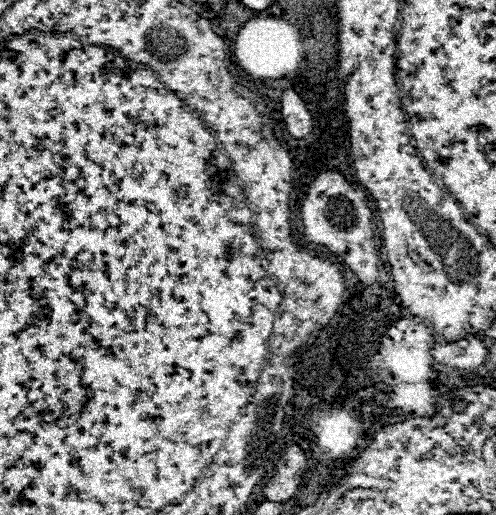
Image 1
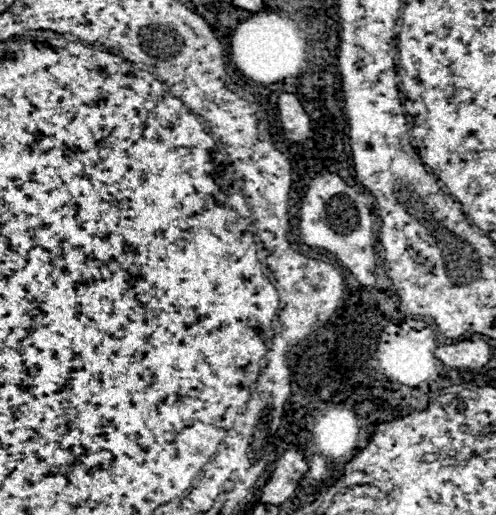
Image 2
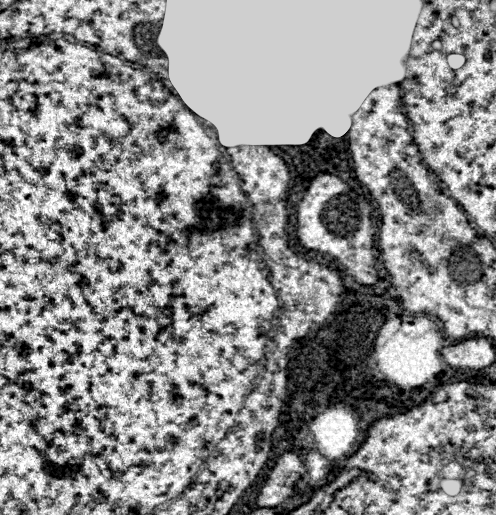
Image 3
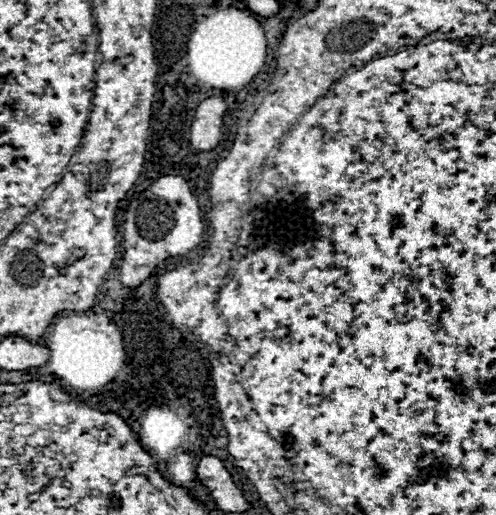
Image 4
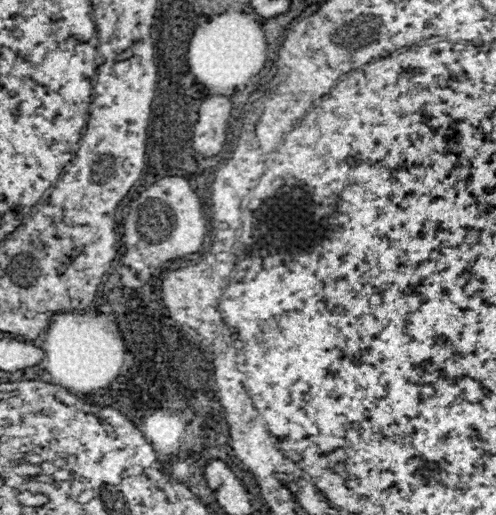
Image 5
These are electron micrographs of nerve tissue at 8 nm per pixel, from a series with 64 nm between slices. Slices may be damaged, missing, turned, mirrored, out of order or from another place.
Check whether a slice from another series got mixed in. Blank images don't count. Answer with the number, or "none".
none

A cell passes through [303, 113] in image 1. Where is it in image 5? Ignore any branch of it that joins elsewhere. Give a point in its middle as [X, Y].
[208, 135]

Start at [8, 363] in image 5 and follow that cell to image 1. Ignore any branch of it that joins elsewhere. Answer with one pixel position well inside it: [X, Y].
[471, 352]

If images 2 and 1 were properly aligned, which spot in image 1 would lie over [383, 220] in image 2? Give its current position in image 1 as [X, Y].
[383, 220]

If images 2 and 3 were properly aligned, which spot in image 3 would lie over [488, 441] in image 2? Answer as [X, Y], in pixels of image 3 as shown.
[488, 441]

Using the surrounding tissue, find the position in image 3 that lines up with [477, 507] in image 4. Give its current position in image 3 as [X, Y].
[18, 507]

